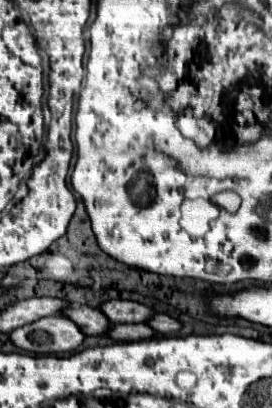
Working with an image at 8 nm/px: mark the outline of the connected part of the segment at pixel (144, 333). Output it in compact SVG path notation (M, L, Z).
M135 323L135 325L113 325L109 331L109 337L117 341L141 341L141 339L151 339L157 333L147 325L147 323Z

